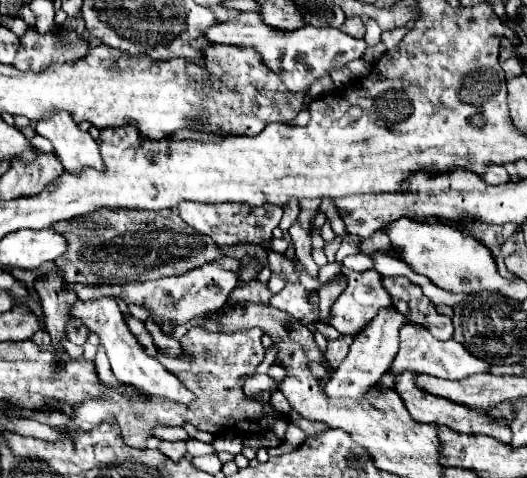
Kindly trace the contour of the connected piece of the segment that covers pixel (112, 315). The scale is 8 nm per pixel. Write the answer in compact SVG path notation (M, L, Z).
M112 298L88 300L88 302L76 300L76 304L72 304L72 318L84 320L84 324L88 324L88 328L100 336L100 344L106 348L112 372L114 372L114 376L120 382L132 384L136 388L142 388L148 394L164 396L164 398L170 398L170 400L182 402L182 404L188 404L188 402L194 400L194 394L190 390L186 390L182 386L182 382L172 372L168 372L156 358L152 358L152 356L148 356L144 352L144 346L138 344L138 340L128 330L128 326L124 322L124 316L122 316L116 300L112 300Z

